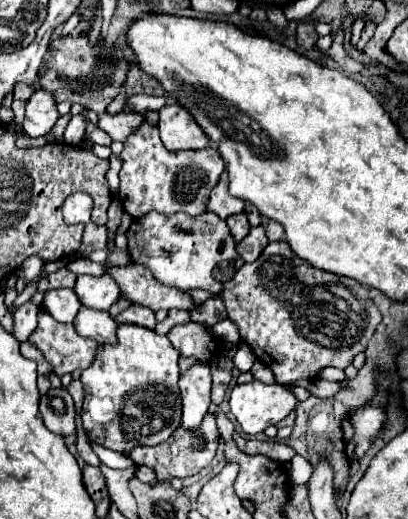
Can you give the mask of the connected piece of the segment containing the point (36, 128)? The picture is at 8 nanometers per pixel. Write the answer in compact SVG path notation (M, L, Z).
M40 89L36 95L32 95L26 103L26 119L24 119L24 133L28 137L42 137L50 133L54 123L58 121L58 109L56 99L50 91Z

